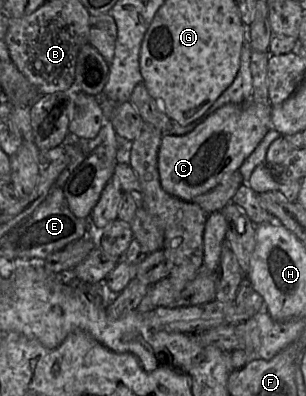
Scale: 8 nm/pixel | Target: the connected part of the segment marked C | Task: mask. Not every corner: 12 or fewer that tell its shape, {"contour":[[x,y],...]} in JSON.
{"contour":[[228,103],[164,134],[163,190],[183,201],[240,168],[272,128],[271,104]]}

